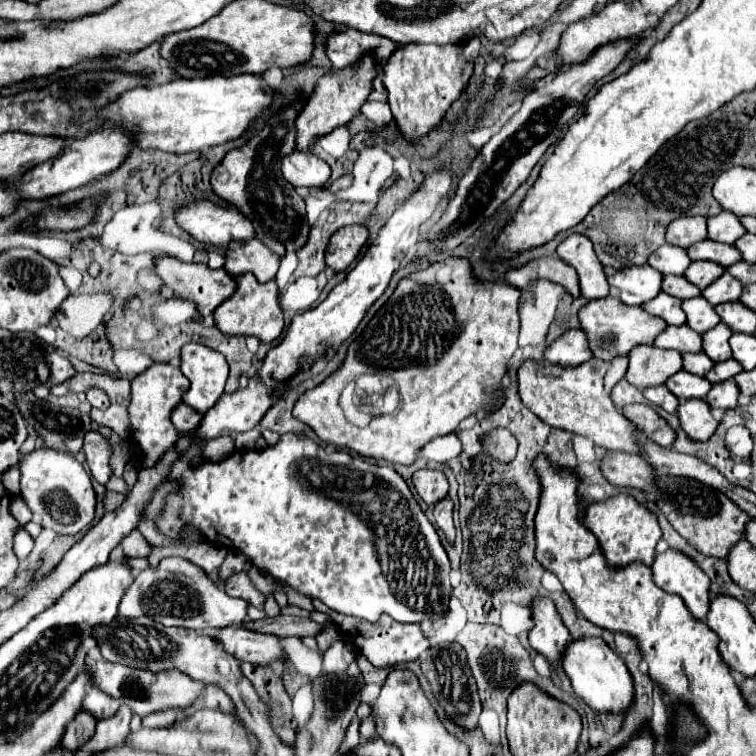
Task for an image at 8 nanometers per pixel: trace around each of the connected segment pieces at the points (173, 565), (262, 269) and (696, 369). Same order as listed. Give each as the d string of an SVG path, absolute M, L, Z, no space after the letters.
M165 558L161 560L159 568L147 568L143 570L133 586L125 592L125 598L121 600L121 606L119 606L119 616L121 618L139 618L139 616L147 616L155 622L161 622L165 626L183 626L183 628L191 628L191 630L197 630L197 632L203 632L203 630L221 630L221 626L241 626L245 622L245 616L247 616L247 608L249 608L249 602L241 600L241 598L233 598L229 594L225 594L223 588L219 588L201 568L197 568L195 564L183 560L183 558Z
M257 238L247 242L231 242L225 254L225 270L231 276L251 272L259 282L269 282L275 278L281 256L273 254L263 242Z
M697 352L697 354L685 354L683 356L683 368L697 374L697 376L705 376L715 364L709 362L709 358L705 358L703 352Z

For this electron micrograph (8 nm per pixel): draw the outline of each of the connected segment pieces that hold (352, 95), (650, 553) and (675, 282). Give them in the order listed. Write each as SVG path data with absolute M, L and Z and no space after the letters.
M363 58L361 66L357 68L333 70L323 78L319 78L315 92L311 94L305 108L297 116L297 150L305 152L317 142L317 138L333 132L337 126L347 126L355 118L363 102L367 100L371 92L371 80L375 78L375 74L377 74L377 66L373 66L373 60Z
M617 494L603 502L593 502L585 512L583 524L597 536L605 558L613 566L625 566L629 562L651 566L655 562L655 546L661 540L661 528L655 514L639 504L631 494Z
M665 276L663 278L663 292L677 296L681 300L701 296L701 290L697 286L693 286L693 282L687 282L685 276Z

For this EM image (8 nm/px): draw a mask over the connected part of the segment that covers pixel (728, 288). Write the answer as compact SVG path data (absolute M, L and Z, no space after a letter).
M725 272L721 278L717 278L711 286L703 290L703 296L713 306L717 306L723 302L735 302L737 298L741 298L741 290L743 290L743 284L737 282L737 278L733 278L729 272Z

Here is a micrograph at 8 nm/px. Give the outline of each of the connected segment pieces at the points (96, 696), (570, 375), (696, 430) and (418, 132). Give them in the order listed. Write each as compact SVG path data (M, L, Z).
M91 686L83 700L83 708L87 712L91 712L97 720L111 718L115 714L117 706L119 706L119 702L115 698L107 698L107 694L103 690L97 690L97 686Z
M593 358L581 366L537 366L537 362L525 362L525 366L517 370L519 396L523 404L549 426L587 436L609 452L641 454L641 430L637 430L611 400L611 390L625 376L625 372L627 358L613 358L611 362Z
M701 398L681 402L677 416L681 420L681 428L689 434L689 438L699 442L709 440L719 426L719 422L711 416L709 404Z
M405 44L393 52L387 60L383 84L389 92L389 104L397 128L407 140L419 140L427 136L445 118L451 104L465 92L473 68L457 58L457 46L433 46L433 44Z

